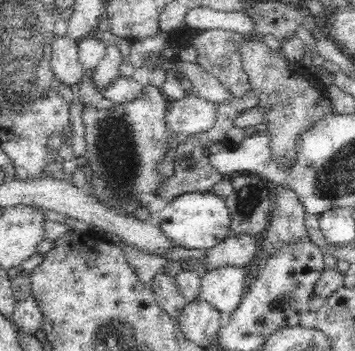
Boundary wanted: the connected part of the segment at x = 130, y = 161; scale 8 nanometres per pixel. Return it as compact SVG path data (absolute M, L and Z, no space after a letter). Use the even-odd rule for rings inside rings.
M149 82L139 96L115 105L109 110L98 109L93 105L83 108L81 116L85 126L86 150L82 164L93 173L93 177L88 181L90 189L87 191L103 205L132 215L138 205L143 205L140 201L142 194L157 196L159 187L163 187L163 183L167 181L158 173L158 167L170 149L170 133L166 124L163 124L169 102L161 88Z

